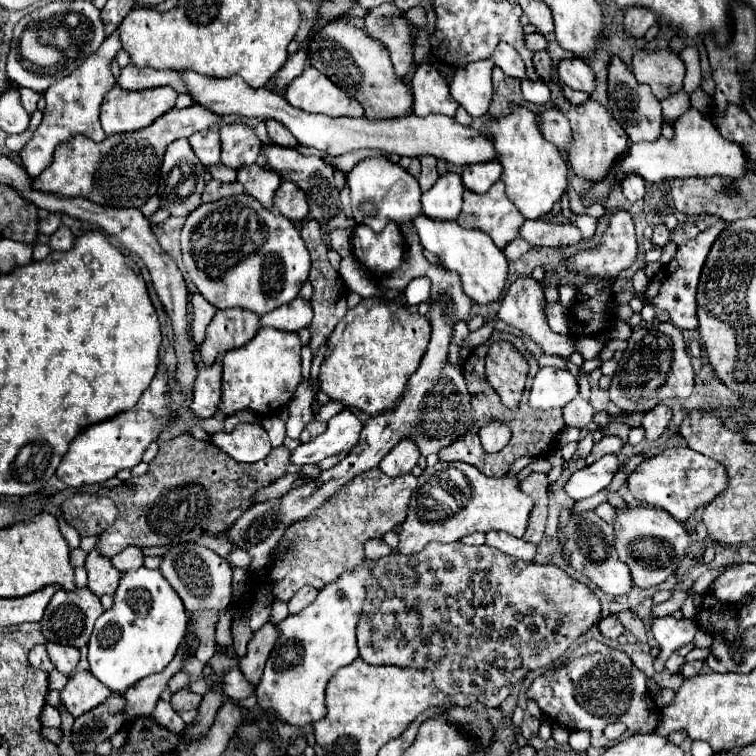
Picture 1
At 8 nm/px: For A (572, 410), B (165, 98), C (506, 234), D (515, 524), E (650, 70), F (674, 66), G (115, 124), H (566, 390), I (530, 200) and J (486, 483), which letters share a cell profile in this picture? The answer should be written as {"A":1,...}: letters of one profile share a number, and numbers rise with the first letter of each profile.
{"A":1,"B":2,"C":3,"D":4,"E":5,"F":5,"G":2,"H":6,"I":7,"J":4}

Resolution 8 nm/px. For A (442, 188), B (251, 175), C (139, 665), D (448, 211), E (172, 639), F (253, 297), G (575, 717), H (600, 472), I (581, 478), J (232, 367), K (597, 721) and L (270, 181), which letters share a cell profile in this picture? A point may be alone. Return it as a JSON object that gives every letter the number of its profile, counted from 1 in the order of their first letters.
{"A":1,"B":2,"C":3,"D":1,"E":3,"F":4,"G":5,"H":6,"I":6,"J":7,"K":5,"L":2}

